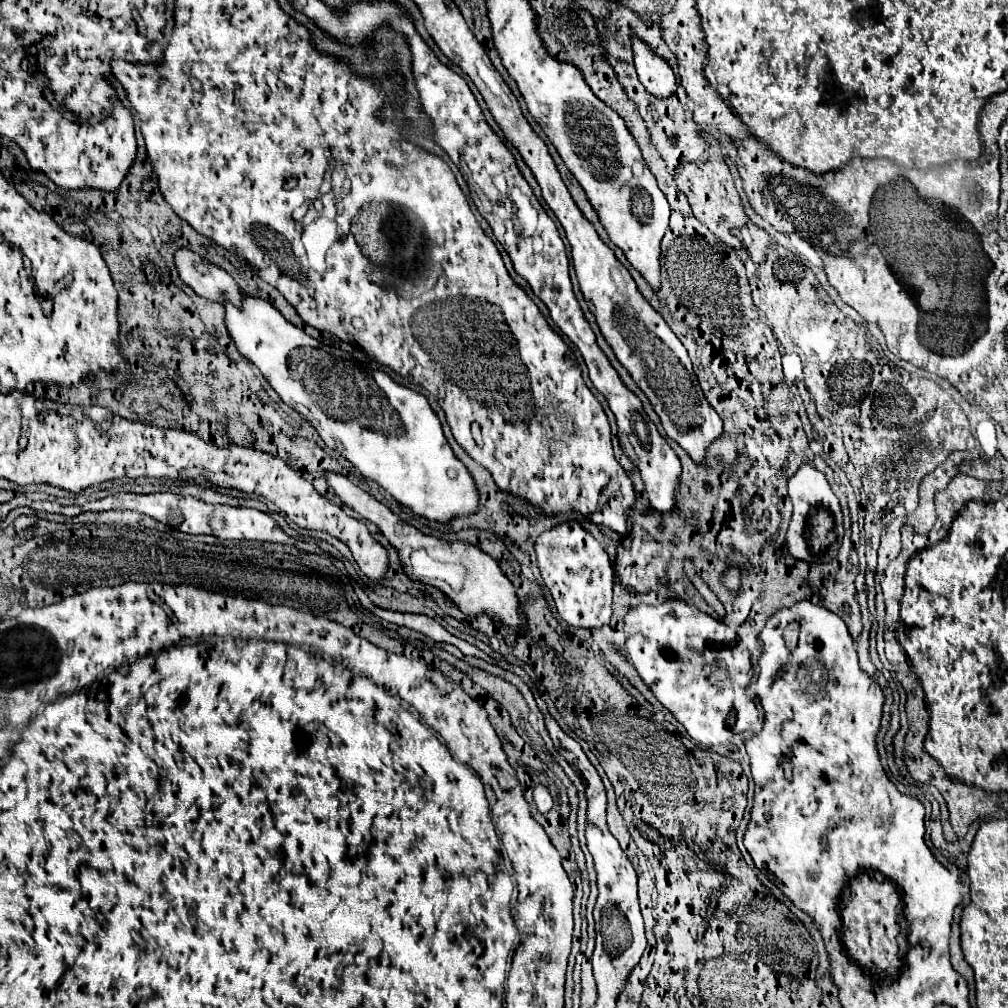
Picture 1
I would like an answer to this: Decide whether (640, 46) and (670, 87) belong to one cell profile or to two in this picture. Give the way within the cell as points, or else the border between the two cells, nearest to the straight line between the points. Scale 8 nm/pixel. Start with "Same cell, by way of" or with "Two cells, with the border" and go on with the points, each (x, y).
Same cell, by way of (668, 86)

